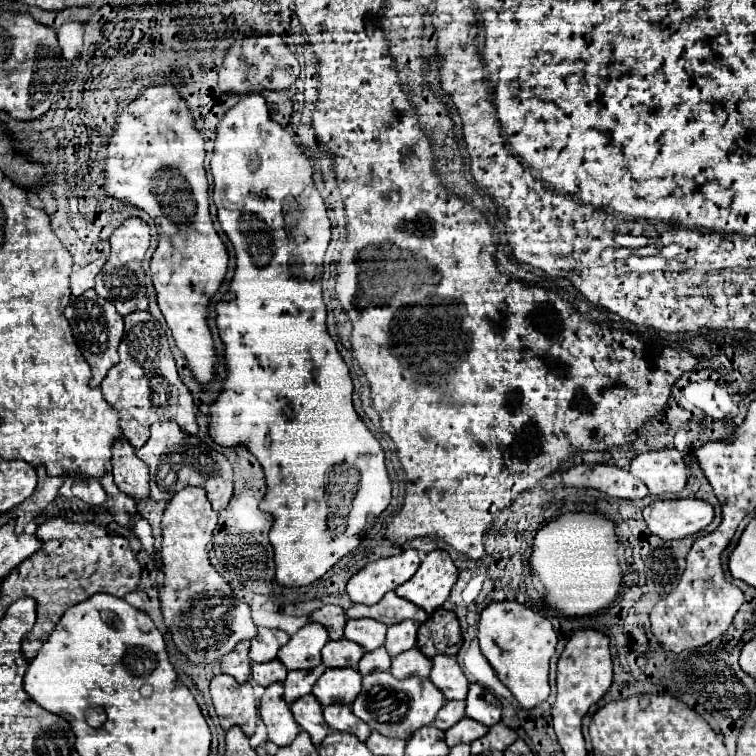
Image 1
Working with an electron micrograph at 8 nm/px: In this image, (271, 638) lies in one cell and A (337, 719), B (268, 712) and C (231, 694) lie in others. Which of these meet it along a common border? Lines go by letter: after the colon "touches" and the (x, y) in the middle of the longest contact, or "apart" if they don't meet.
A: apart
B: apart
C: apart

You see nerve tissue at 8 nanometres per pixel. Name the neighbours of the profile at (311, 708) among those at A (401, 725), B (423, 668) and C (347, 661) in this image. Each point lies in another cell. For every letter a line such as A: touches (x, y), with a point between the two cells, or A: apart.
A: apart
B: apart
C: apart

